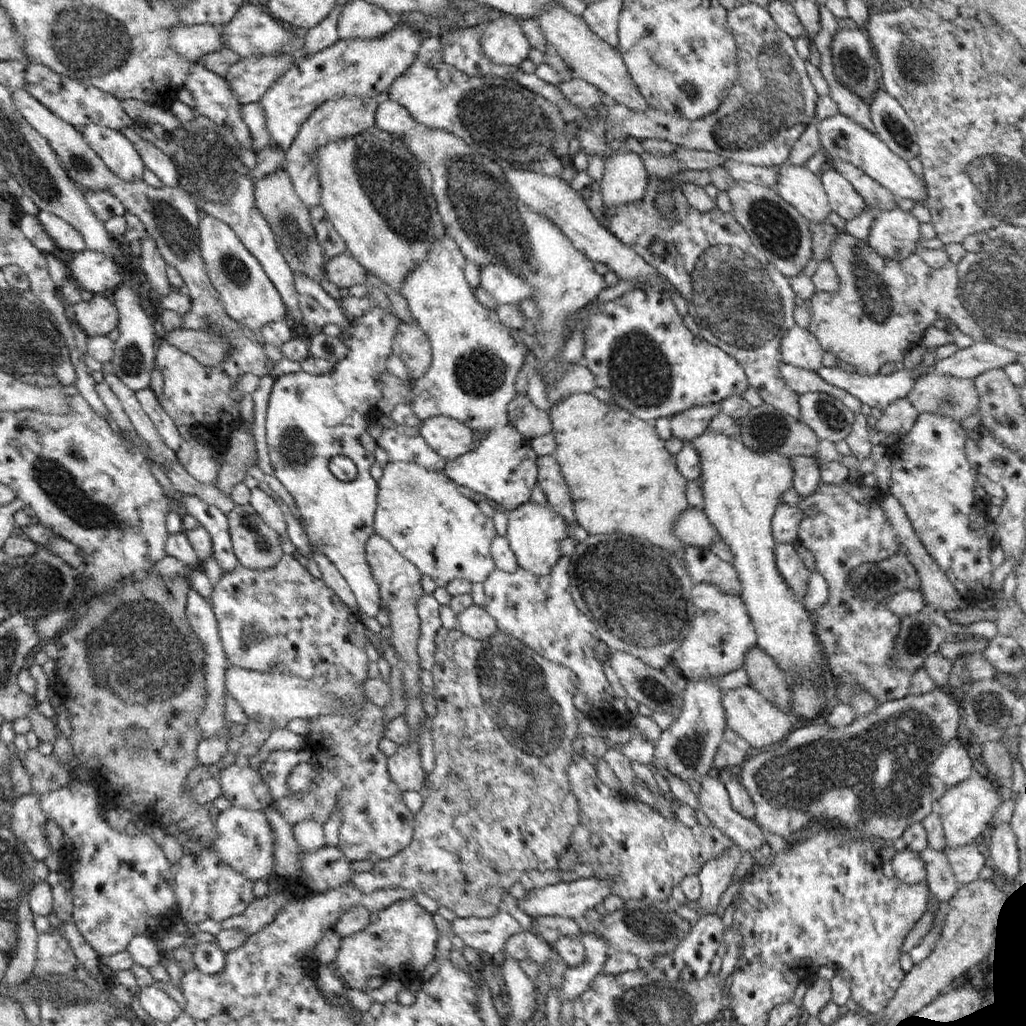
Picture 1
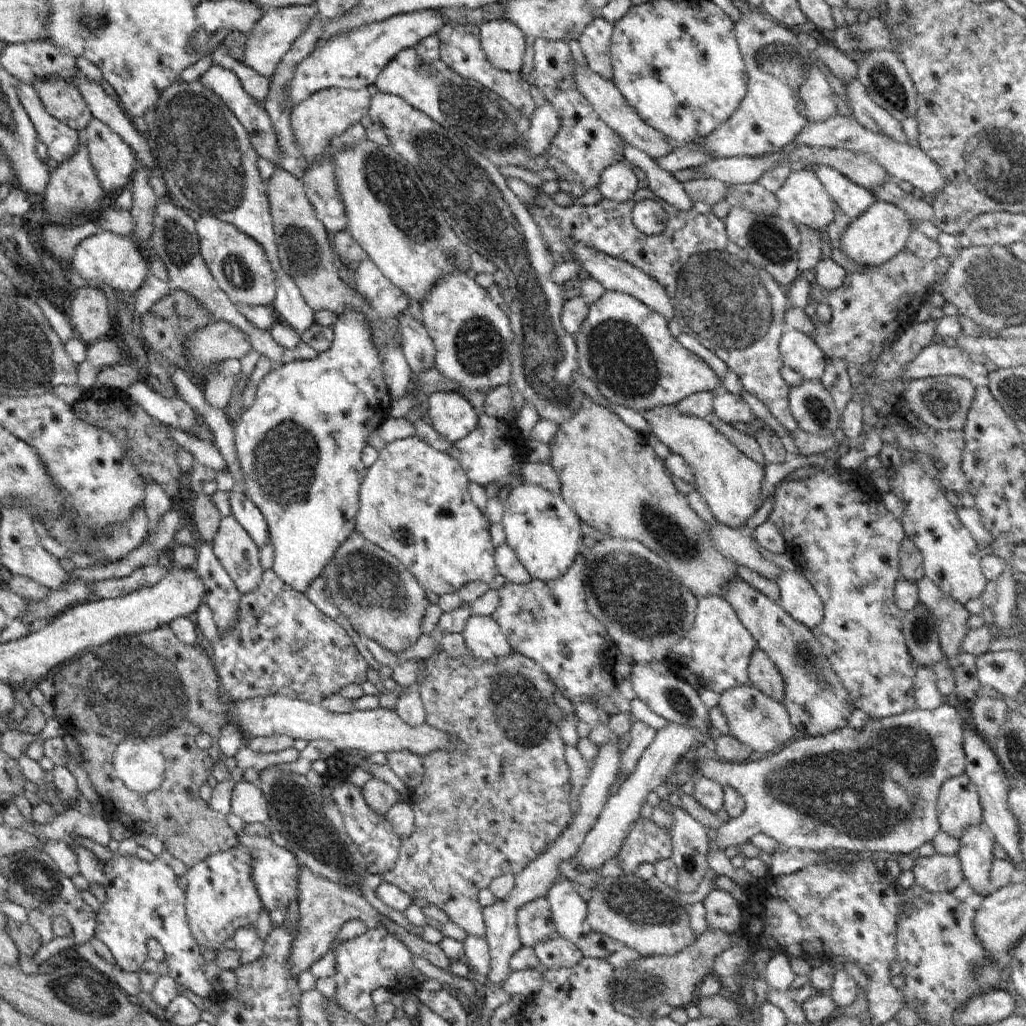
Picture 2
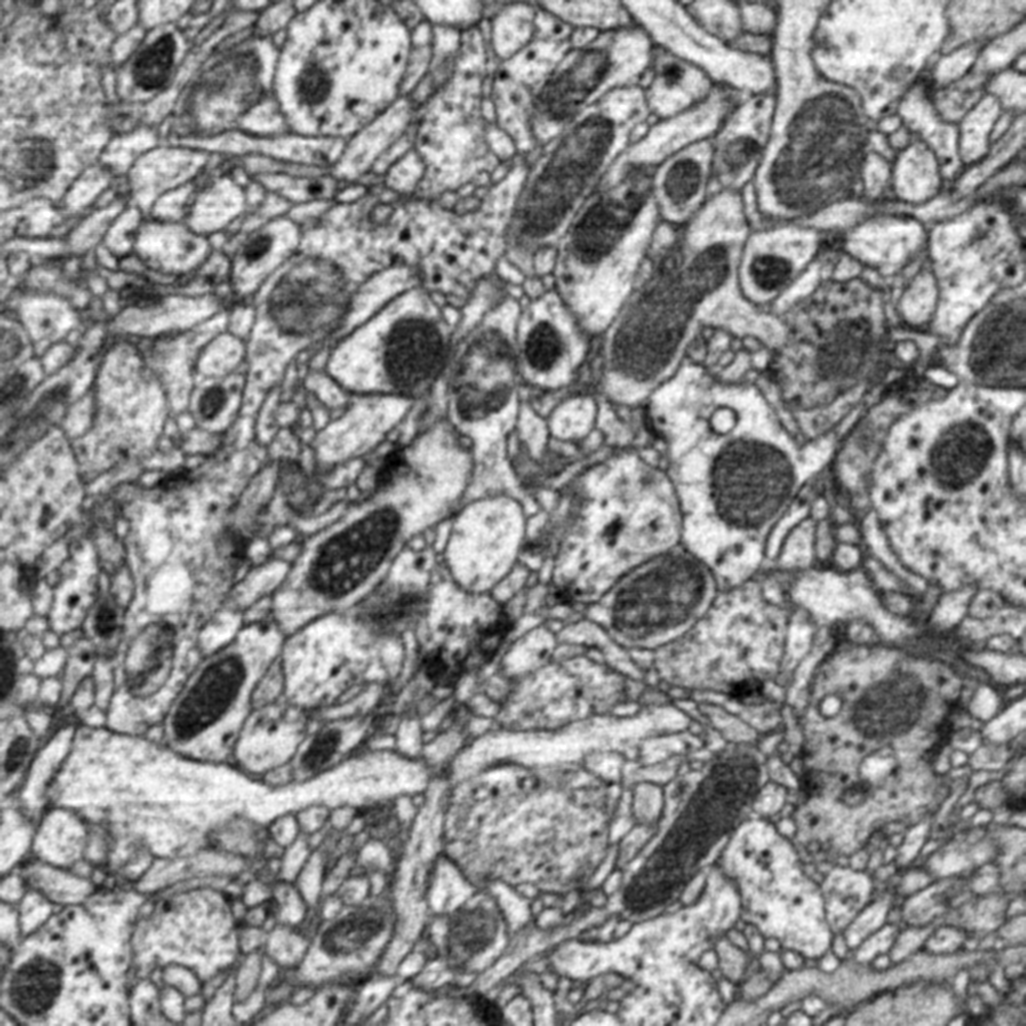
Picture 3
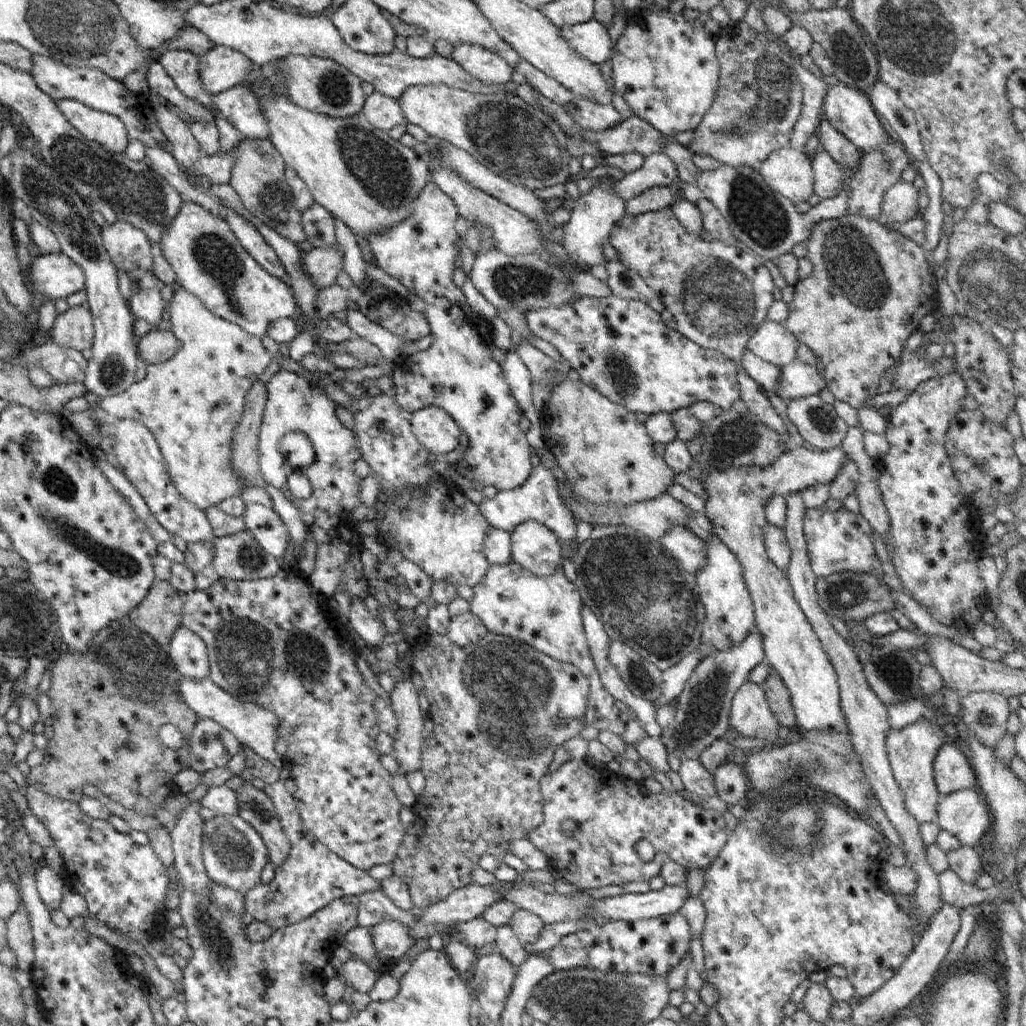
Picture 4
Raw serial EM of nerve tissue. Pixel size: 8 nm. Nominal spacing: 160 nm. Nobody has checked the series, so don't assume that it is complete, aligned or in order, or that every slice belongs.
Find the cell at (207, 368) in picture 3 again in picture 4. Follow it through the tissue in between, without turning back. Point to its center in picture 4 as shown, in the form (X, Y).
(773, 343)

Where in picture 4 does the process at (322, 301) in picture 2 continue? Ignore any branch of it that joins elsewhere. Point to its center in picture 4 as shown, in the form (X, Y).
(258, 176)

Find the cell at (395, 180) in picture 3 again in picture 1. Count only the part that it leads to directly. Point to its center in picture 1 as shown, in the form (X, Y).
(625, 179)

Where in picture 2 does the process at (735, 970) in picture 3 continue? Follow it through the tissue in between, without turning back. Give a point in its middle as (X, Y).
(324, 906)

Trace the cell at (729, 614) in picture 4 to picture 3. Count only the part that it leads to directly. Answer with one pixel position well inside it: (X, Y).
(321, 661)

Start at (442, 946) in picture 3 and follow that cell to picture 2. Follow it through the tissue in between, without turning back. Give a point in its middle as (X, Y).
(534, 921)

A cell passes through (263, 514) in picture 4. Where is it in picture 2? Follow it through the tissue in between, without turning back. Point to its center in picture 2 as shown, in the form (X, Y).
(244, 510)

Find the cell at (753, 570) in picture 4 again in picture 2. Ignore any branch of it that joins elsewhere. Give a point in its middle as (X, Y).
(731, 484)

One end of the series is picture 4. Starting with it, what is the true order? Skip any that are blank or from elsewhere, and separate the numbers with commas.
4, 1, 2, 3

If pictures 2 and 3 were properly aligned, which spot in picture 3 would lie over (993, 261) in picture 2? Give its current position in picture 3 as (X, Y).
(37, 258)

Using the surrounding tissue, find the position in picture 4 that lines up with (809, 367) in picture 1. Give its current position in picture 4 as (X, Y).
(795, 365)

